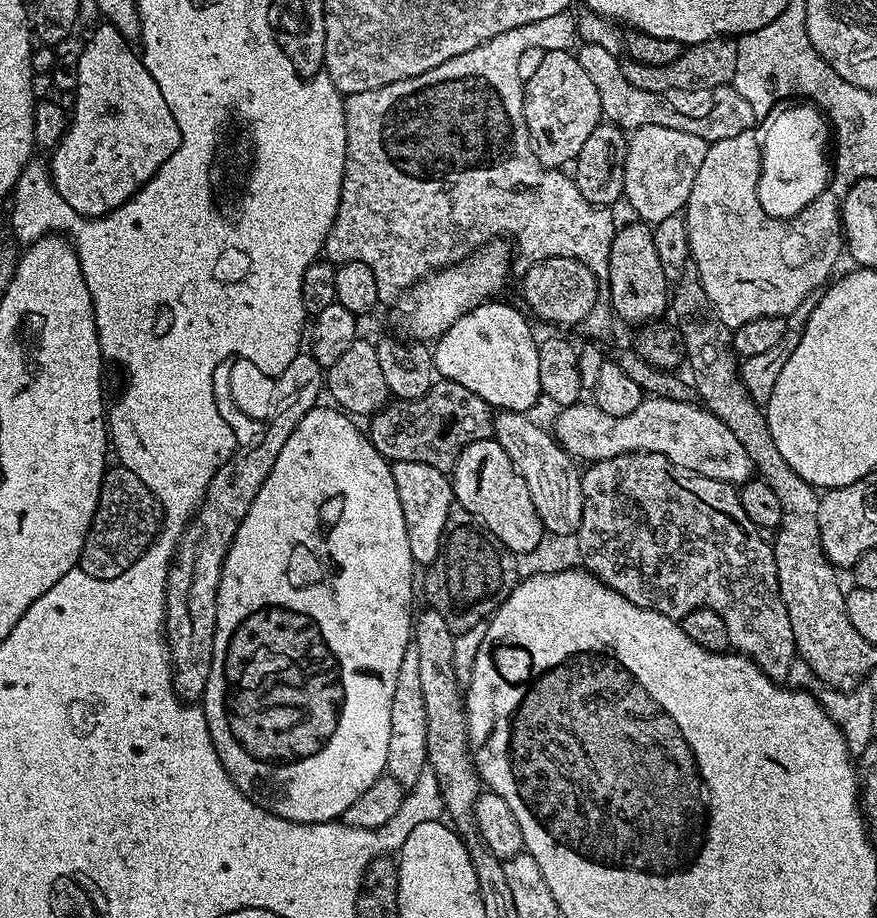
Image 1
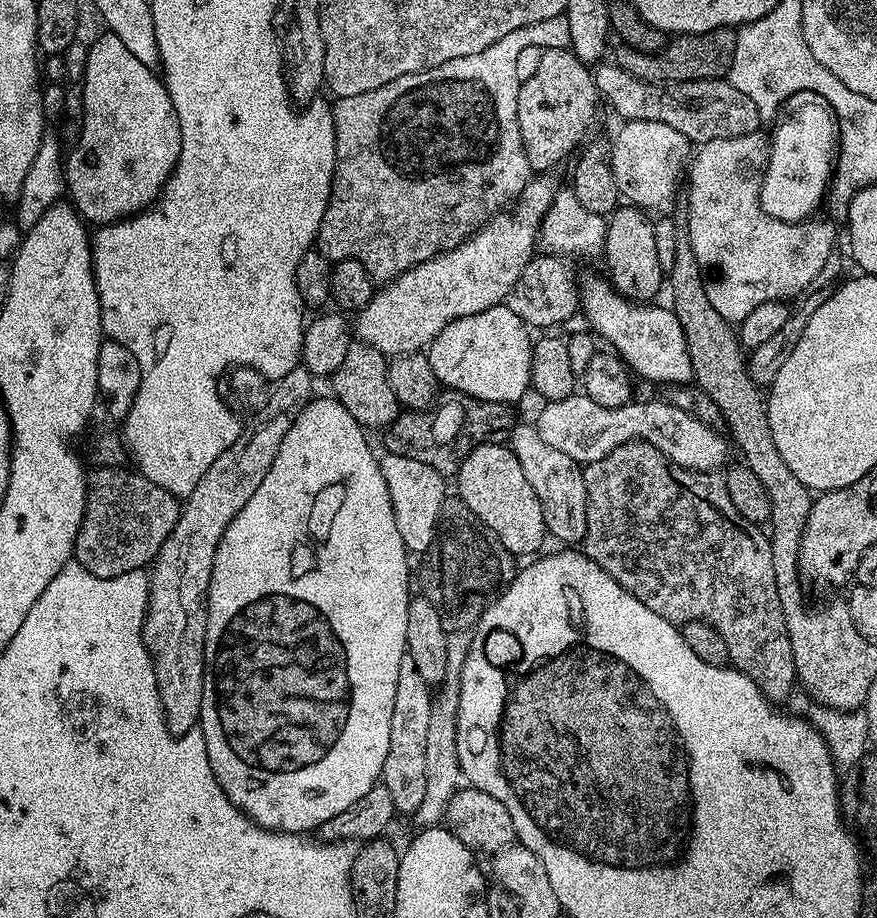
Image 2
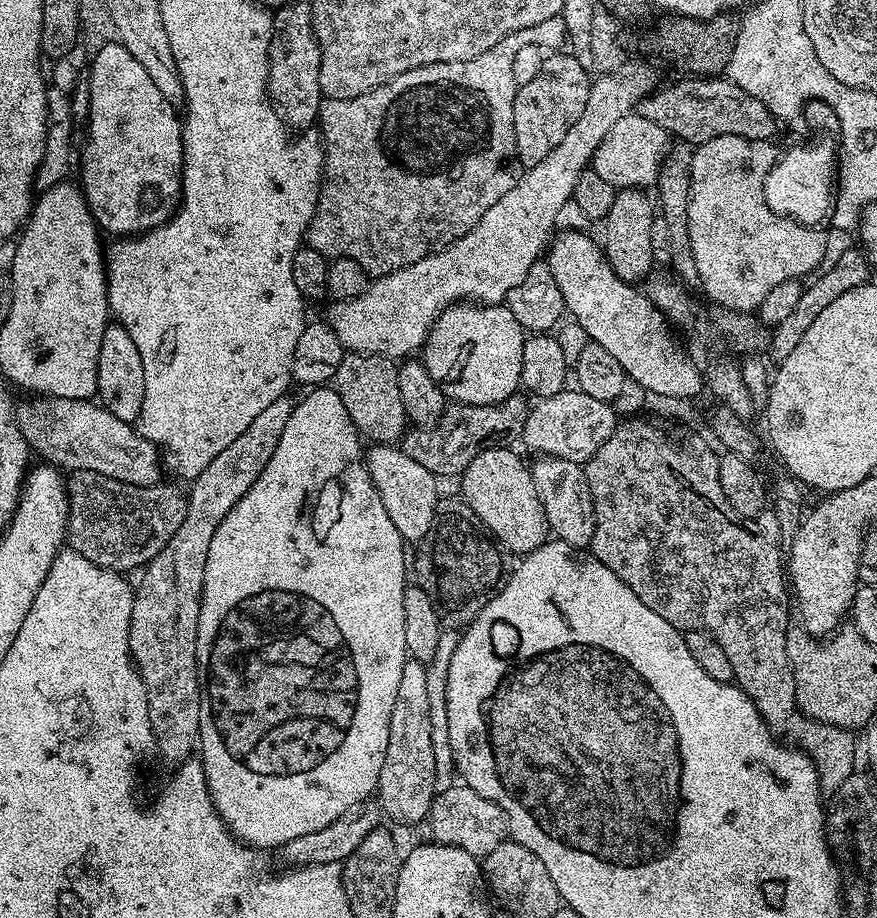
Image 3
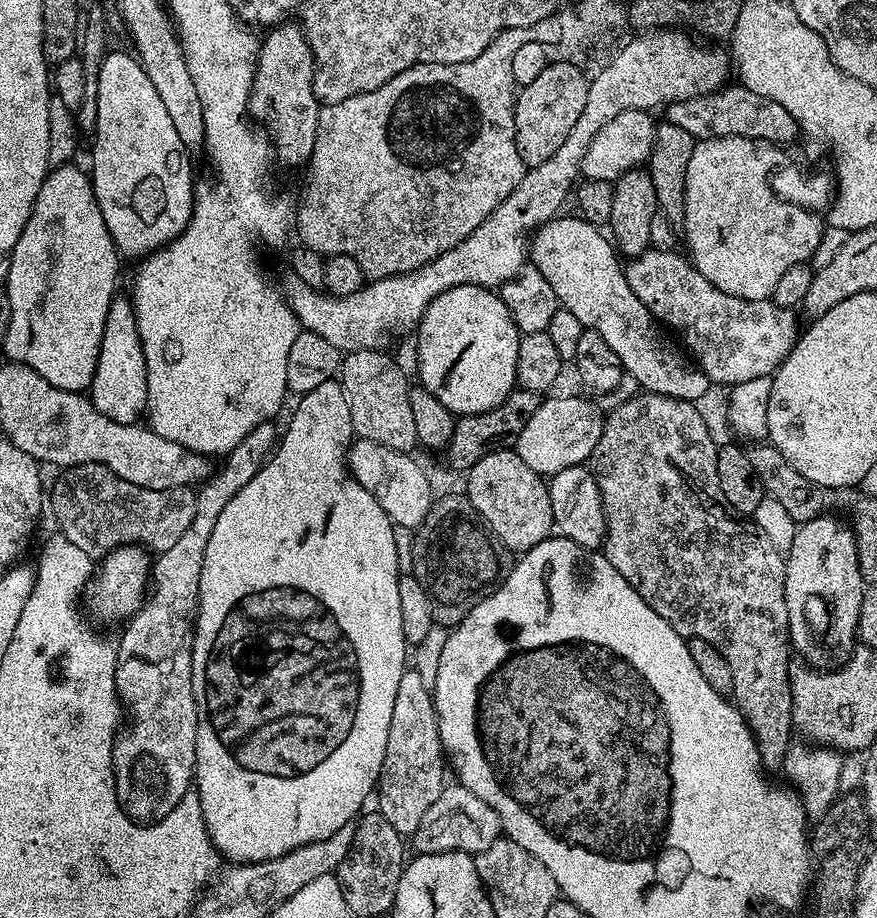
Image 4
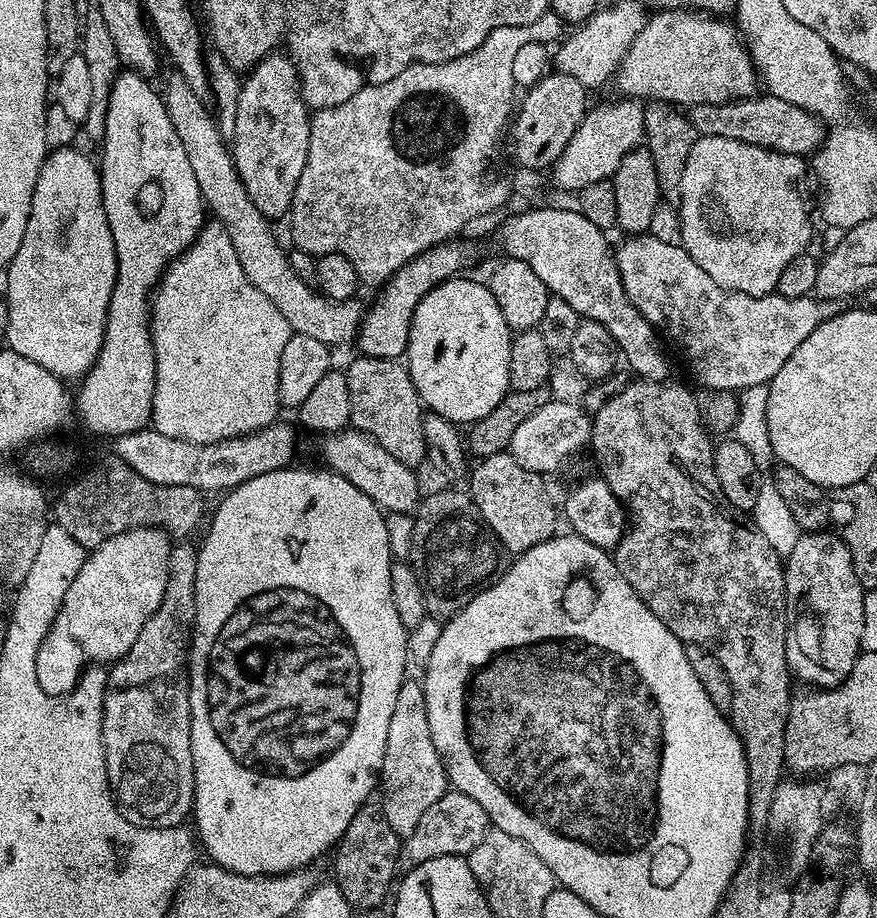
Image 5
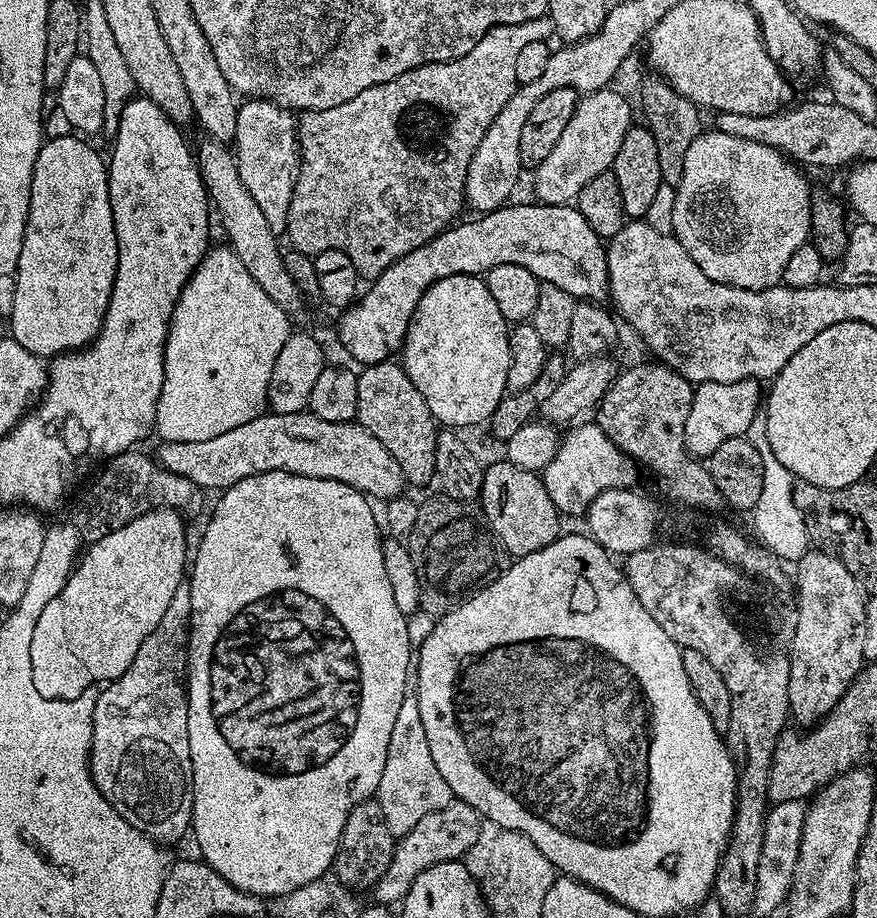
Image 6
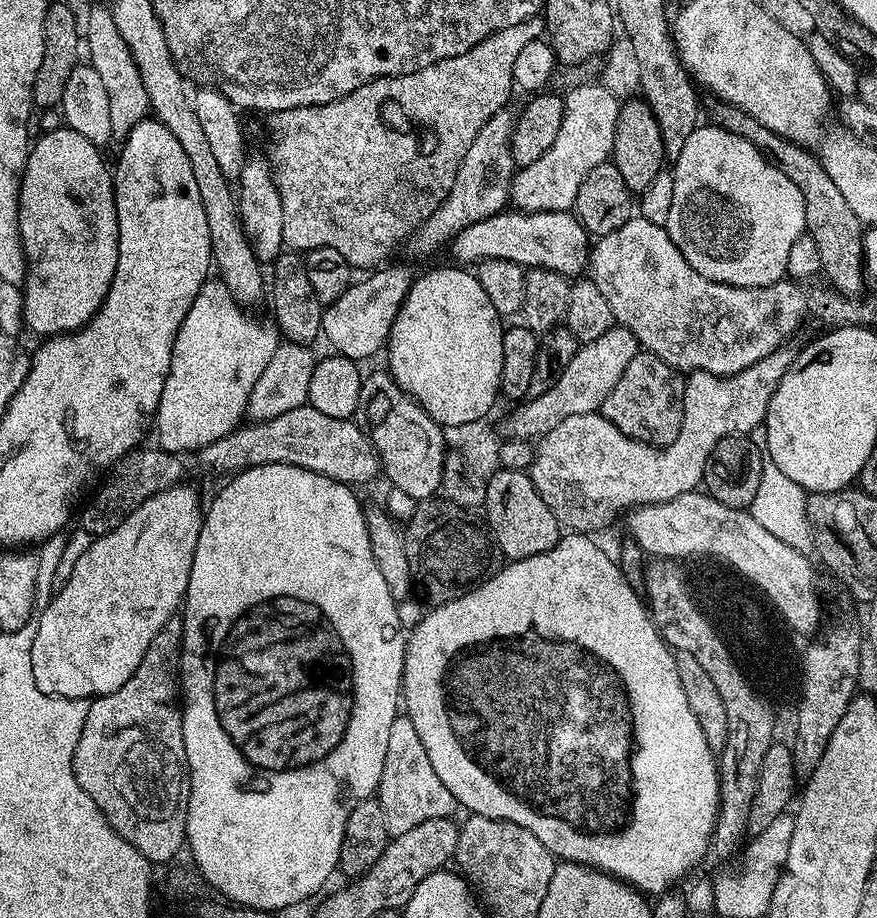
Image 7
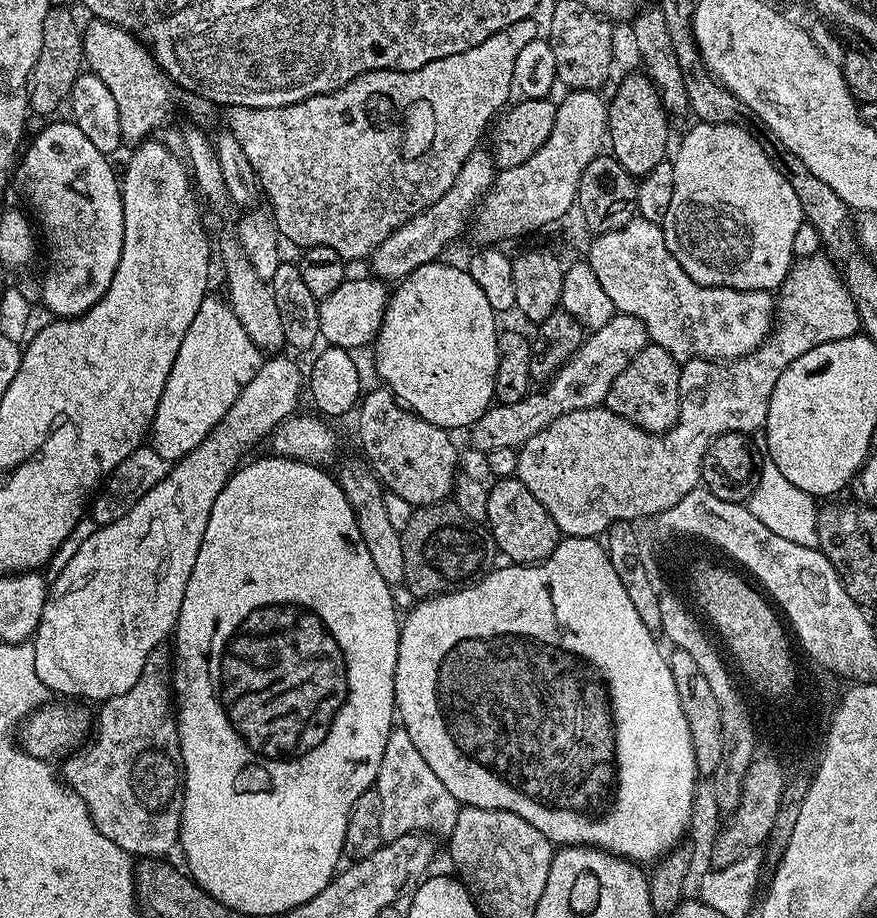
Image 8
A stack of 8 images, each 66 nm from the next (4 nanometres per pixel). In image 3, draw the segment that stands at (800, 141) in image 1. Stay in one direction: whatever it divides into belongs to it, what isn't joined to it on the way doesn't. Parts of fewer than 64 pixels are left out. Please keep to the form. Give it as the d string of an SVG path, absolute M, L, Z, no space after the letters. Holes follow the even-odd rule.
M821 100L808 101L802 112L812 125L822 126L826 131L832 131L832 135L824 134L810 144L794 146L785 153L783 151L767 175L764 197L767 205L776 213L802 224L818 226L829 217L834 199L838 174L838 148L834 134L839 133L840 123L833 108Z

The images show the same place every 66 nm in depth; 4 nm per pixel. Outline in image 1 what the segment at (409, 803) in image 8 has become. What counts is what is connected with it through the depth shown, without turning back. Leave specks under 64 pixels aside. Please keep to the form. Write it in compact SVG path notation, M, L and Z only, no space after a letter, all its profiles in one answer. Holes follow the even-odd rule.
M409 646L402 658L398 678L394 682L394 702L390 702L390 746L386 750L386 772L404 790L411 790L418 782L418 774L428 763L426 746L426 701L422 698L422 681L418 674L418 650Z

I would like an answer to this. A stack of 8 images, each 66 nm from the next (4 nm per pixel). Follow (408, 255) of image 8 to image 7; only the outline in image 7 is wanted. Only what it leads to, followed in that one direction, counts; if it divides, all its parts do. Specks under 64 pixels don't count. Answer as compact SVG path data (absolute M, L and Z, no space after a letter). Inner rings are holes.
M507 104L487 120L466 152L455 175L450 194L430 218L423 221L406 242L406 248L416 256L428 256L440 246L445 247L462 229L503 211L511 197L511 182L516 173L512 156L513 131L519 109Z

